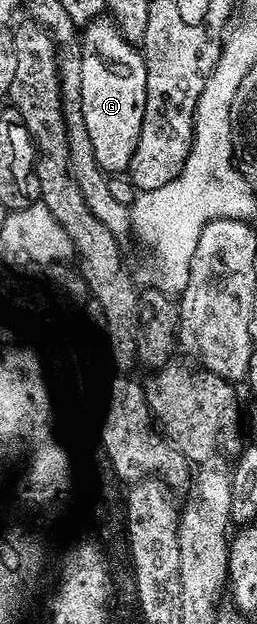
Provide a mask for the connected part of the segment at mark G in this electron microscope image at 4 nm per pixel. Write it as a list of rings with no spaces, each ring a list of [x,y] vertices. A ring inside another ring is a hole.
[[[97,19],[86,25],[82,31],[82,119],[86,123],[86,135],[90,135],[90,144],[94,146],[94,159],[108,175],[127,174],[128,164],[134,159],[138,141],[142,135],[142,119],[146,115],[146,63],[143,52],[133,42],[127,41],[115,21],[111,19]]]

